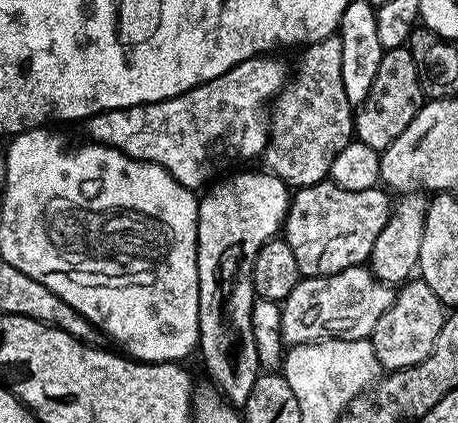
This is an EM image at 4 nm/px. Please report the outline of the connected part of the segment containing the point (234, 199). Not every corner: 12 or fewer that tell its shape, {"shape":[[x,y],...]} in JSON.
{"shape":[[239,173],[198,209],[199,356],[242,407],[261,366],[252,267],[289,187]]}

